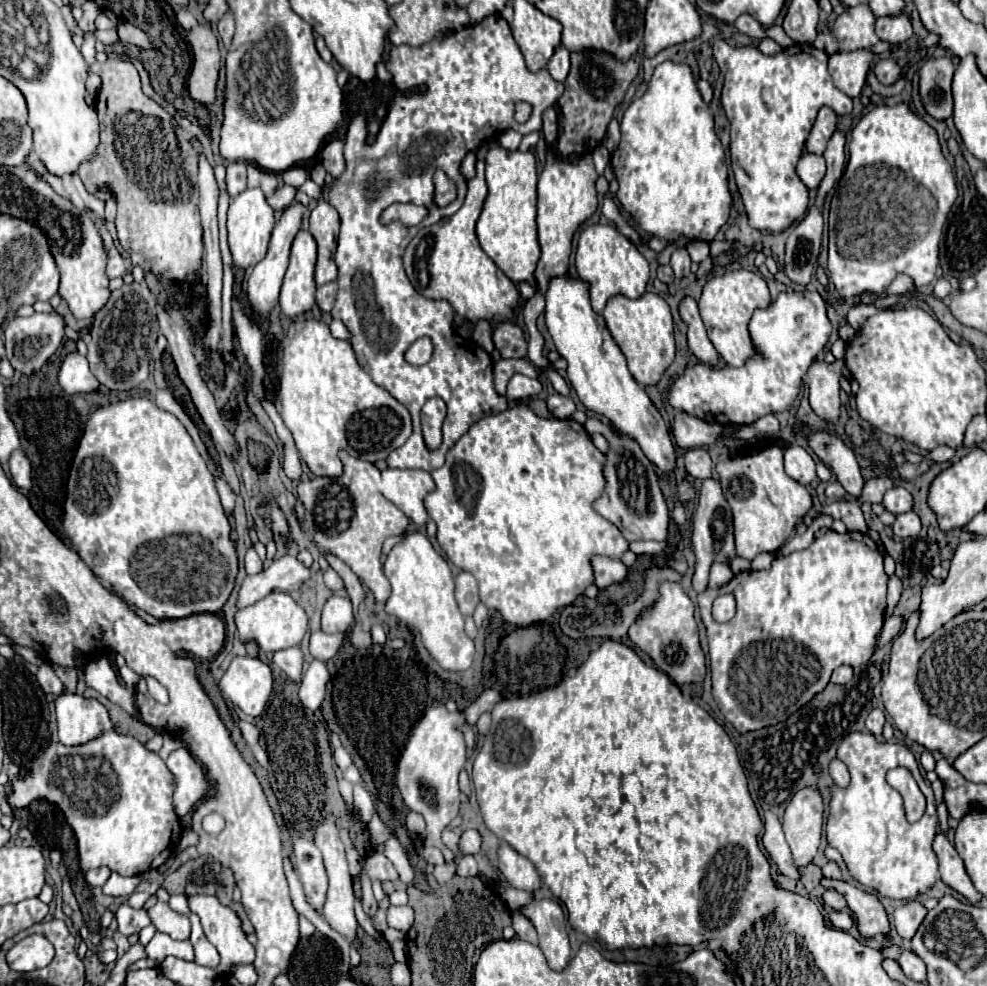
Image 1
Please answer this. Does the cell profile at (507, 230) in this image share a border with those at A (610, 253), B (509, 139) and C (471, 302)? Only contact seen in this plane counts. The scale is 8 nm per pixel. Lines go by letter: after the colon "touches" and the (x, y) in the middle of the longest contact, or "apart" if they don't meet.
A: apart
B: touches (506, 149)
C: touches (476, 232)

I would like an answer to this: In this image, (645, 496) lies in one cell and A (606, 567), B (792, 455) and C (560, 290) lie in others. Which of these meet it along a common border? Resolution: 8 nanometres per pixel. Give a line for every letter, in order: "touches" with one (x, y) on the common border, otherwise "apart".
A: apart
B: apart
C: touches (630, 437)

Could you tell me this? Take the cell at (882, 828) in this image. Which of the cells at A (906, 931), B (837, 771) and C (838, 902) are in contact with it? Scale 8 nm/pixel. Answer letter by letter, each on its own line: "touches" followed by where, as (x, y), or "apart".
A: touches (910, 900)
B: touches (849, 774)
C: apart

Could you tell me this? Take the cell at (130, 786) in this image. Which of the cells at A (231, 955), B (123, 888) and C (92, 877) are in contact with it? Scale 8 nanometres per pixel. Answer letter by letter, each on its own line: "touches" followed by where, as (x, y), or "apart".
A: apart
B: touches (125, 875)
C: touches (99, 867)

